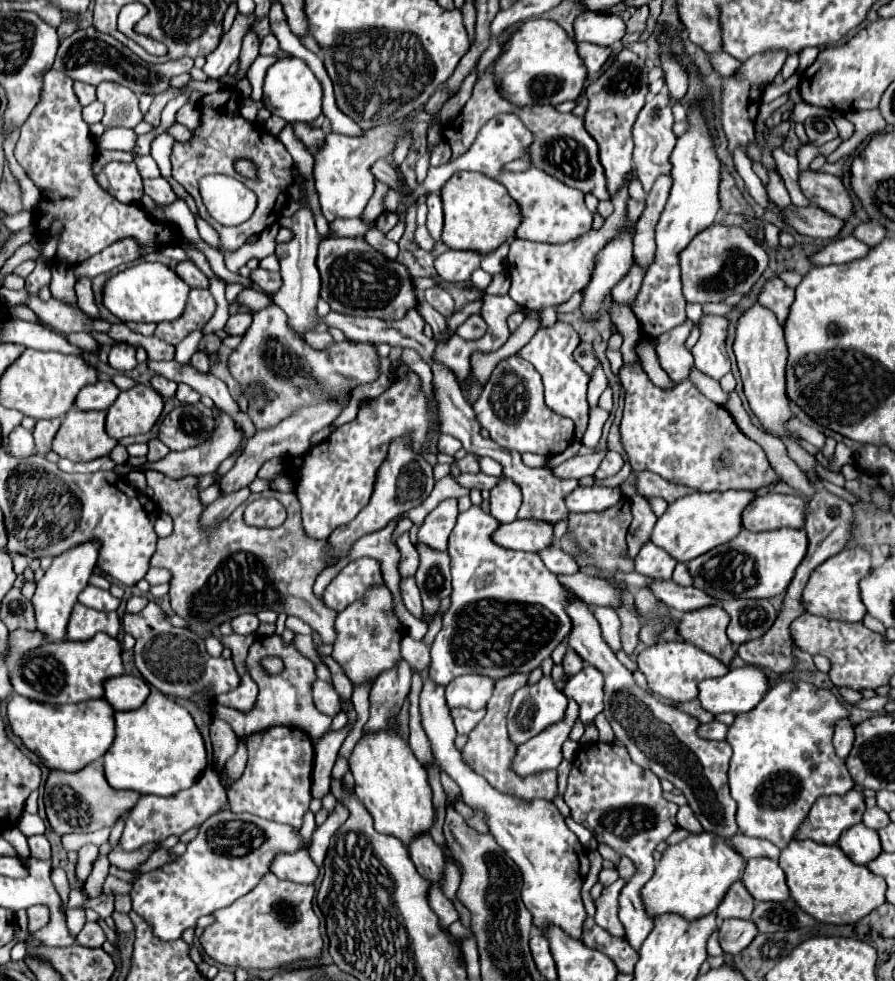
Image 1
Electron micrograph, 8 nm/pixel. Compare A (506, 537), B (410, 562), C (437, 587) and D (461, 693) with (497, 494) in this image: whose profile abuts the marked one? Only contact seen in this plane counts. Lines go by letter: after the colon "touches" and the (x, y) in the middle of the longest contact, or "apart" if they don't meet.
A: touches (508, 522)
B: apart
C: apart
D: apart

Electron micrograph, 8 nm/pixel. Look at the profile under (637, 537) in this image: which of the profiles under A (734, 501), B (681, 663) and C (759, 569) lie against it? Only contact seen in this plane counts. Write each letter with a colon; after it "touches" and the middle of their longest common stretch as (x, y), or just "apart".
A: touches (652, 529)
B: apart
C: apart

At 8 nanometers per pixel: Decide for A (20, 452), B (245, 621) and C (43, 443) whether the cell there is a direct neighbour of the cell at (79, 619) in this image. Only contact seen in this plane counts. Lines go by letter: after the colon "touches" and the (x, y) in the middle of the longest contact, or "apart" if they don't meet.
A: apart
B: apart
C: apart

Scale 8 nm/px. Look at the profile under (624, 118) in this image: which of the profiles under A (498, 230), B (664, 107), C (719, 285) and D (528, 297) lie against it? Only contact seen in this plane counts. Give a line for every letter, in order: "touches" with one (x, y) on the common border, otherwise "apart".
A: apart
B: touches (631, 132)
C: apart
D: touches (622, 183)

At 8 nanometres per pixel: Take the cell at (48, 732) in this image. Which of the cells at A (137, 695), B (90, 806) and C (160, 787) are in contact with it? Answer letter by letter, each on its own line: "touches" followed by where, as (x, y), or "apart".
A: touches (109, 703)
B: touches (78, 769)
C: touches (113, 736)

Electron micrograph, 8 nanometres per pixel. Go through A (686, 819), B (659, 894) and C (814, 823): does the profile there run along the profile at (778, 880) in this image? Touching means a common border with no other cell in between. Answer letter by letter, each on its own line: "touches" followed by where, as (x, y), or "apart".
A: apart
B: touches (743, 870)
C: apart

